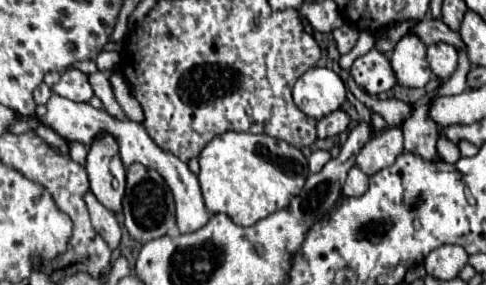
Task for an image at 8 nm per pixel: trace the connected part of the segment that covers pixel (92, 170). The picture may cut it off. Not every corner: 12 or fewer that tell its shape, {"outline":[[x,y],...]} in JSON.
{"outline":[[111,136],[91,144],[85,170],[95,198],[121,212],[125,168]]}

